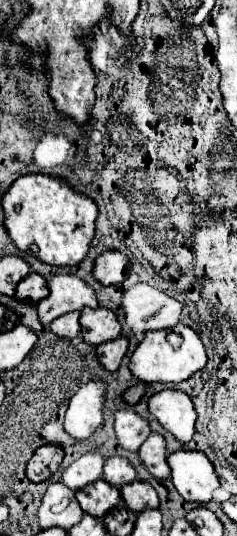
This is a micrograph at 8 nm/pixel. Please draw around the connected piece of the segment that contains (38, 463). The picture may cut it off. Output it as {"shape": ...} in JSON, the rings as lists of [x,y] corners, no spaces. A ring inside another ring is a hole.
{"shape":[[[44,444],[28,460],[26,476],[32,482],[44,482],[54,474],[52,470],[58,470],[62,458],[64,458],[64,450],[58,444]]]}

